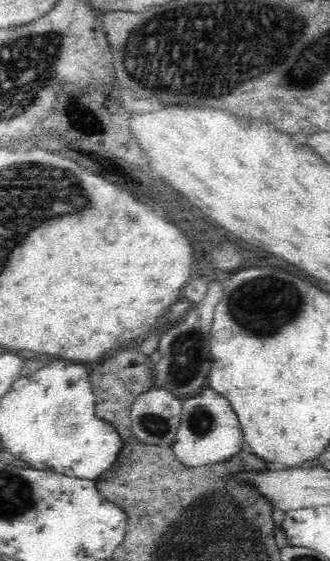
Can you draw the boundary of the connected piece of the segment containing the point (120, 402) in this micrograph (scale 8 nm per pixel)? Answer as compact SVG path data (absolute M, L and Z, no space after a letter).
M139 347L115 351L91 371L90 382L97 398L97 416L111 422L125 440L132 433L129 417L133 402L140 393L151 390L156 385L154 365L149 360L149 355L139 351Z

